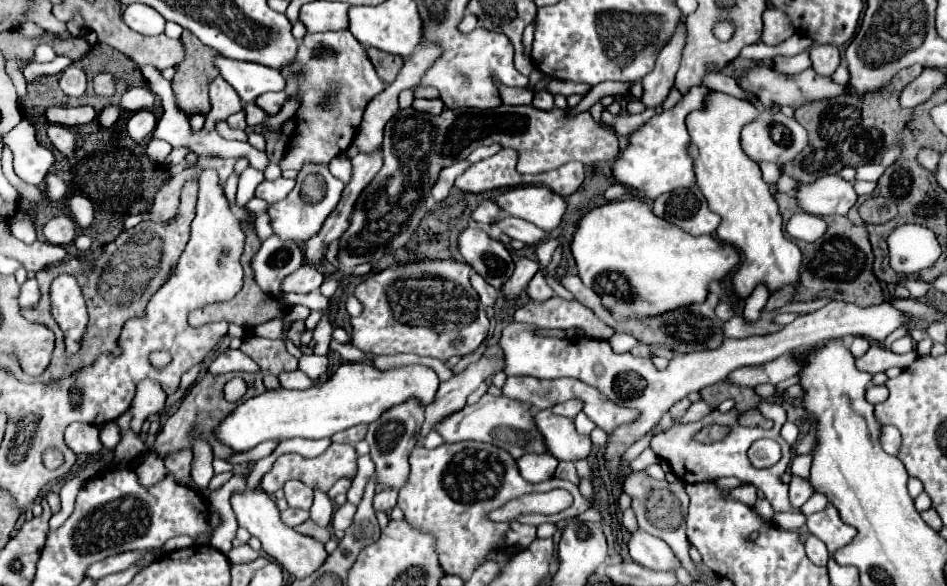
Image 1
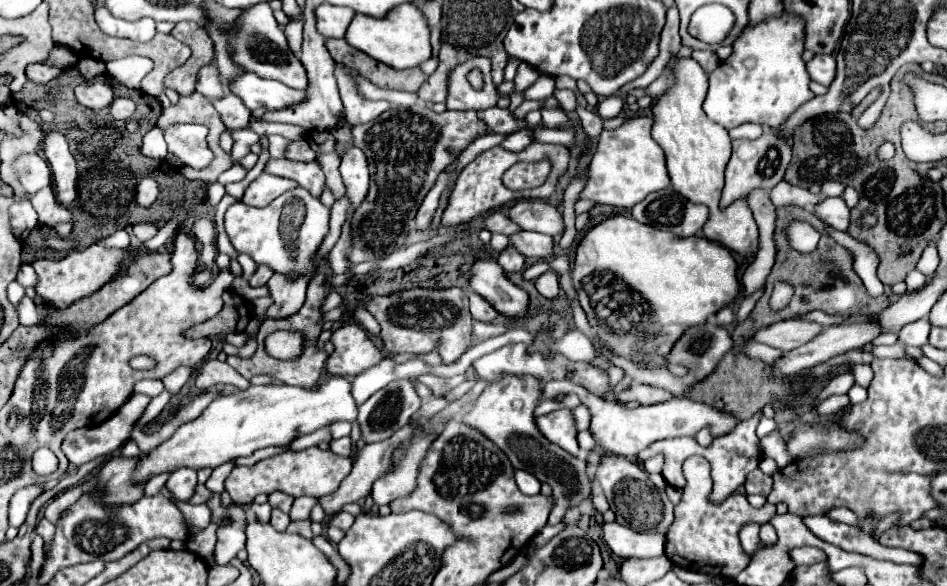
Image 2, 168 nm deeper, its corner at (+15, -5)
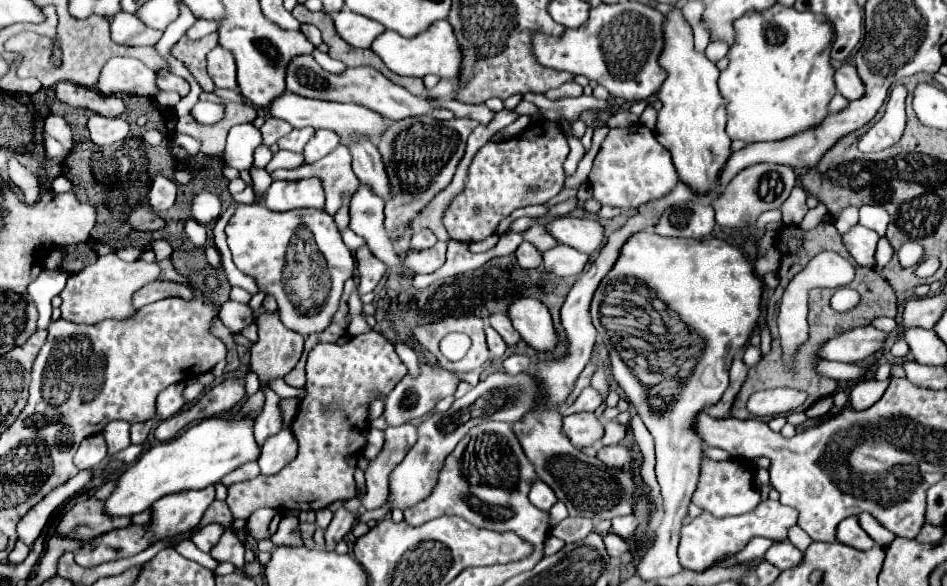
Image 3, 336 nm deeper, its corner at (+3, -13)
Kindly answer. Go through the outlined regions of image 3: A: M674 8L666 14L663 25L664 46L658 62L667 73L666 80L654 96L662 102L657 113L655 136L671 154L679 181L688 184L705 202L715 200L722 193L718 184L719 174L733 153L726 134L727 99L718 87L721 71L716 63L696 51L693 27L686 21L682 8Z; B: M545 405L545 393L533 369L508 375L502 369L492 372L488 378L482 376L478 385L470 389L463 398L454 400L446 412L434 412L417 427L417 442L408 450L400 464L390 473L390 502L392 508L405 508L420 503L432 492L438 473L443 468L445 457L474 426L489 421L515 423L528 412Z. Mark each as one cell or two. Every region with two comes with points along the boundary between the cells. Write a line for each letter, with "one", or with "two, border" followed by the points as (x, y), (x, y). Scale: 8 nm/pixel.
A: one
B: one

